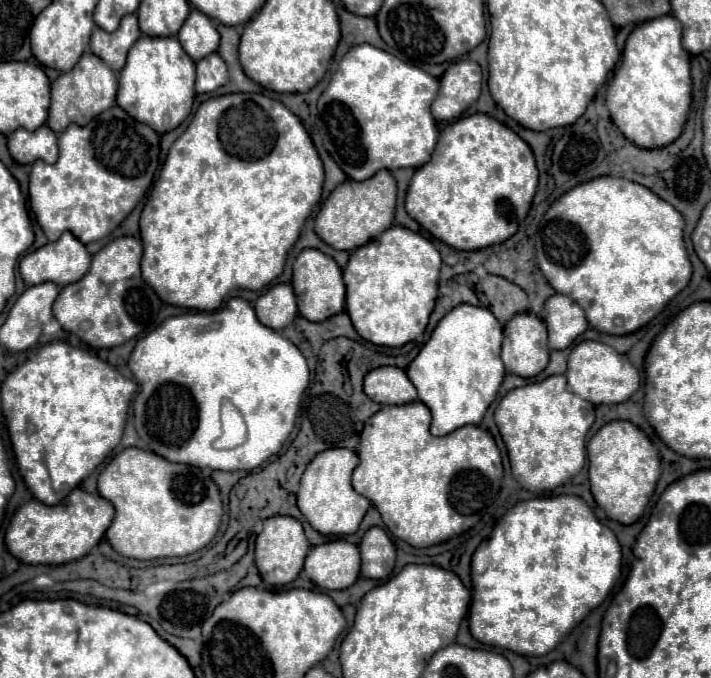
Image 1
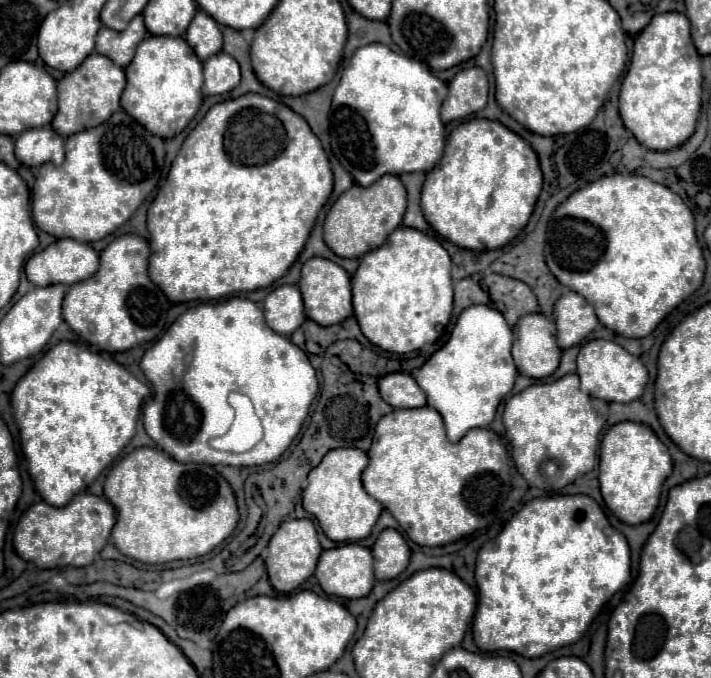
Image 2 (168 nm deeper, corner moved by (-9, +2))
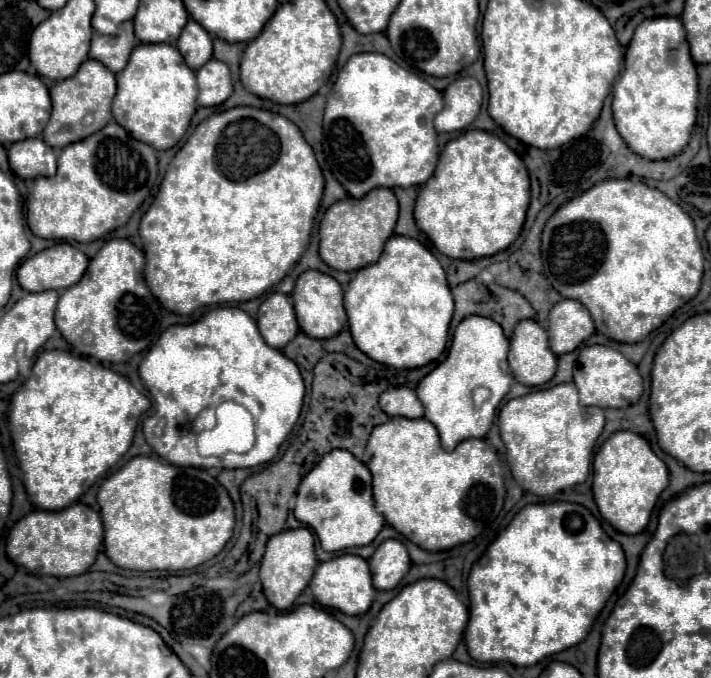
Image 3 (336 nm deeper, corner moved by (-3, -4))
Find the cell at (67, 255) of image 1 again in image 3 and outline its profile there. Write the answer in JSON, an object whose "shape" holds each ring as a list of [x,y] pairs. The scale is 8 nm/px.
{"shape":[[[62,242],[24,260],[16,278],[28,292],[70,288],[82,278],[86,266],[88,258],[78,248]]]}

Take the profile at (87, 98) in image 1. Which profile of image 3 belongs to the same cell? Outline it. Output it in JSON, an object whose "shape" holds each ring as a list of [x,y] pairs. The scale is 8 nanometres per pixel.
{"shape":[[[86,60],[80,70],[62,82],[58,82],[52,90],[52,114],[44,128],[44,142],[52,148],[64,148],[68,144],[80,142],[92,136],[96,130],[102,130],[112,120],[112,98],[116,94],[116,76],[96,60]]]}

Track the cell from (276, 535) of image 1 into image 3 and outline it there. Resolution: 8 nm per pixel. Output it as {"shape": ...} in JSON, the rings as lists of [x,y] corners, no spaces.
{"shape":[[[308,528],[284,530],[274,534],[268,540],[264,558],[260,562],[260,582],[266,600],[278,610],[288,610],[300,596],[300,592],[306,588],[306,584],[312,580],[316,566],[318,558],[314,554],[314,536]]]}

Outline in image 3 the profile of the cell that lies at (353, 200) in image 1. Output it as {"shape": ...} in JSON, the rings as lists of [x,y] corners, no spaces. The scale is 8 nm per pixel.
{"shape":[[[380,188],[372,190],[364,198],[344,198],[332,204],[320,222],[320,258],[334,270],[360,270],[378,262],[384,242],[394,234],[398,220],[398,200],[392,190]]]}

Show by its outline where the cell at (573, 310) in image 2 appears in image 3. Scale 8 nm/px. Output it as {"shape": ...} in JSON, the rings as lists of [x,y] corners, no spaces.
{"shape":[[[560,300],[548,316],[550,348],[556,356],[576,350],[588,336],[594,334],[590,312],[576,300]]]}

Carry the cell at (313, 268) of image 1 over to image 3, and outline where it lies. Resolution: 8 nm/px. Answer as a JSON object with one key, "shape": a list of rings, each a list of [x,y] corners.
{"shape":[[[306,270],[304,274],[300,274],[292,292],[292,300],[294,300],[298,326],[310,338],[320,338],[320,340],[332,338],[338,332],[342,332],[348,324],[344,304],[342,304],[342,286],[328,274],[316,270]]]}

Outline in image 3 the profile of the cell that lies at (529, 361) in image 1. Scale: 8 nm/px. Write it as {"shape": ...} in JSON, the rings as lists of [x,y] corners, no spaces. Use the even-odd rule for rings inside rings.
{"shape":[[[520,320],[512,338],[508,362],[514,378],[524,386],[542,386],[552,380],[556,372],[556,354],[548,346],[548,334],[536,320]],[[514,340],[514,356],[512,356]]]}

